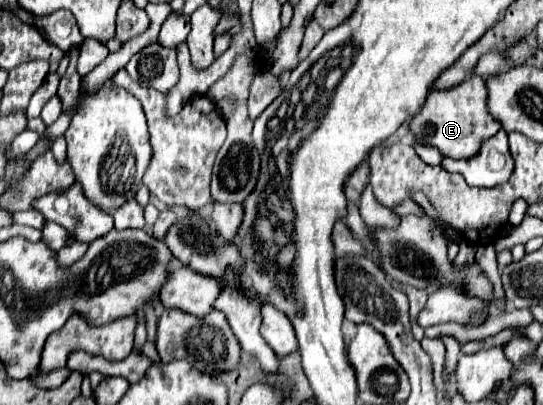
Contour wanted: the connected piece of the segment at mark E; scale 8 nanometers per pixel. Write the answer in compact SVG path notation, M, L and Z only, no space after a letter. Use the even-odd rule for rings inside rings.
M473 76L449 90L435 90L427 96L423 112L409 122L409 132L417 142L435 146L443 156L469 158L479 150L481 140L493 136L501 128L501 124L487 112L485 100L487 88L481 76Z

